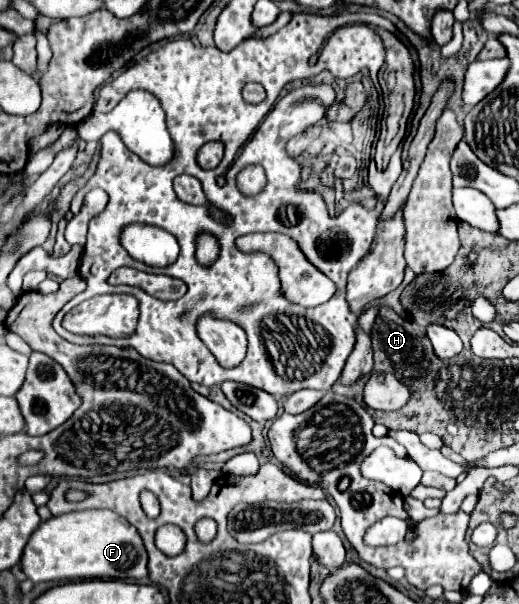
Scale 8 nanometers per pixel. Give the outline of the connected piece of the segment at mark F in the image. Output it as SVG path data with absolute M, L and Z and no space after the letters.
M80 510L44 520L24 546L20 566L28 580L86 580L118 578L140 580L148 576L148 556L138 530L112 510Z

